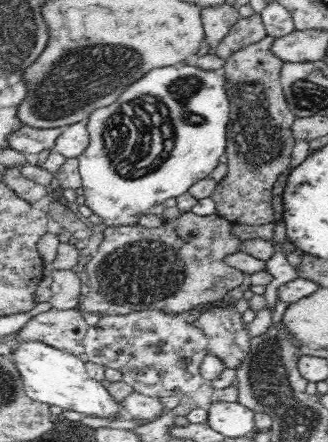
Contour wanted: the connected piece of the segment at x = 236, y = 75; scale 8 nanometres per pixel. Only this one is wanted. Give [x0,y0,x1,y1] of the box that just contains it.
[211,35,297,227]

